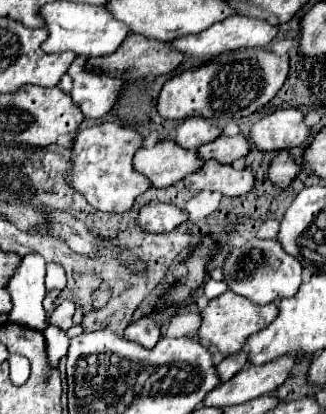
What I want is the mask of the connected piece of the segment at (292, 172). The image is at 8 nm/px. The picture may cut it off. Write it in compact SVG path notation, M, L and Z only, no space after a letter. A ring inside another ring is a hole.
M282 151L280 155L276 155L270 163L270 171L268 171L268 177L274 181L274 185L278 187L288 187L290 181L298 175L300 167L288 157L286 151Z

